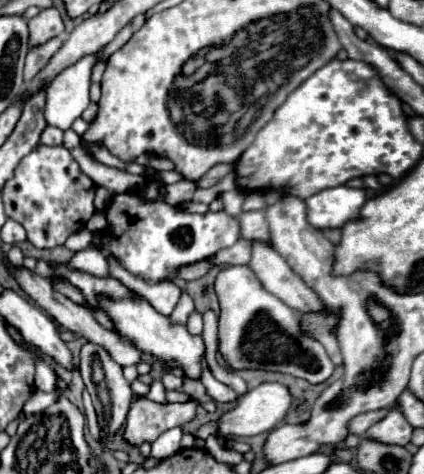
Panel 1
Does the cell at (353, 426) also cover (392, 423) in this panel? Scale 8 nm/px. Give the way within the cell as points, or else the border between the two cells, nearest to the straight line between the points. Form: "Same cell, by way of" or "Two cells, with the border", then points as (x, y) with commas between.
Two cells, with the border (365, 436), (366, 431), (368, 431), (368, 429), (374, 423), (377, 423), (377, 420), (383, 419), (386, 416), (387, 408)

